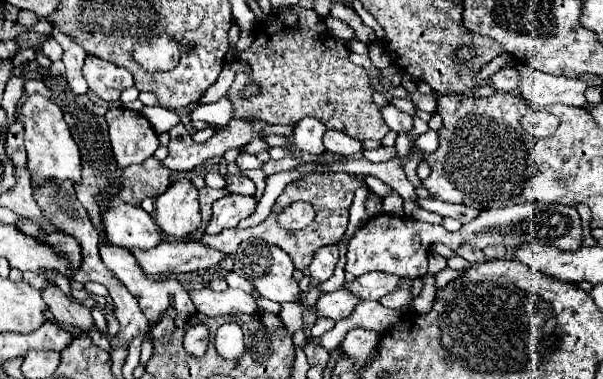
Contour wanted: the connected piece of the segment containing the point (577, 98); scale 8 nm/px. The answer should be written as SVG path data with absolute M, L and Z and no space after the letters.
M529 66L521 68L521 76L523 76L521 98L533 109L551 103L585 106L587 102L585 100L587 84L583 80L567 78L567 76L551 76Z

